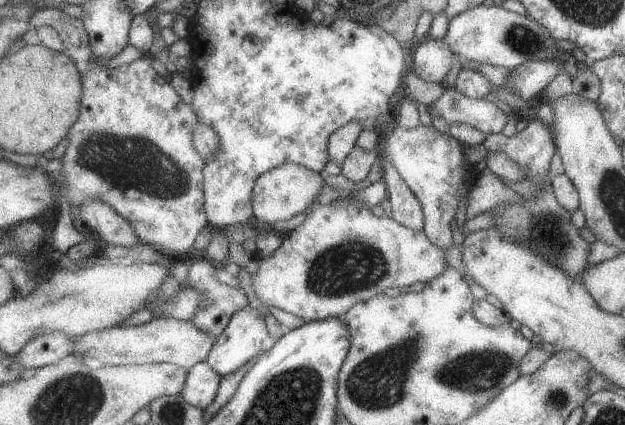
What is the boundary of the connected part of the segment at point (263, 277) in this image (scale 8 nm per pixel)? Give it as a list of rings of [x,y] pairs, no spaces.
[[[345,198],[321,200],[306,211],[306,220],[283,238],[280,248],[268,258],[260,258],[260,270],[251,276],[253,291],[263,307],[276,307],[306,322],[336,318],[346,314],[356,302],[366,302],[388,288],[430,282],[446,270],[446,249],[430,242],[424,230],[412,230],[392,217],[377,217],[369,208],[356,206]]]

